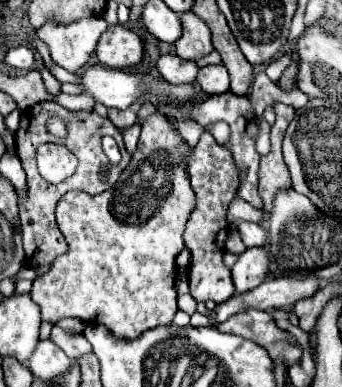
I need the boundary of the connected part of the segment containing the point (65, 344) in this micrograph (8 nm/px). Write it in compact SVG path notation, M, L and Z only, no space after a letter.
M54 326L50 338L52 338L54 342L58 342L58 346L60 346L72 360L78 360L80 356L92 352L92 346L90 346L90 342L88 342L84 336L70 336L70 334L66 334L62 328L58 328L58 326Z

